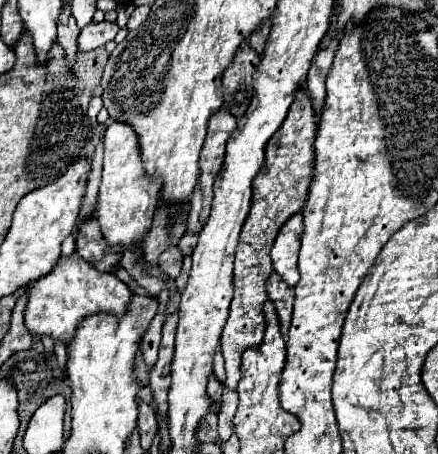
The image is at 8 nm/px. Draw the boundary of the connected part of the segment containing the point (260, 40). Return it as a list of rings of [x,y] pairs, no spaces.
[[[266,20],[250,38],[248,38],[248,44],[252,46],[252,50],[258,54],[258,56],[262,56],[264,54],[264,46],[266,46],[266,42],[268,42],[268,36],[270,36],[270,20]]]

